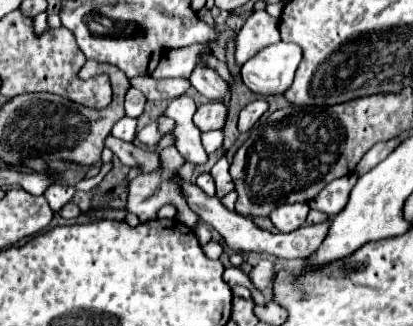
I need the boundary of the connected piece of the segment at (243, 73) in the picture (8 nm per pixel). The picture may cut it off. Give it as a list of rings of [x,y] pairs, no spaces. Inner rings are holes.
[[[278,41],[248,59],[240,69],[240,77],[258,95],[280,95],[290,87],[300,61],[302,49],[298,45]]]

